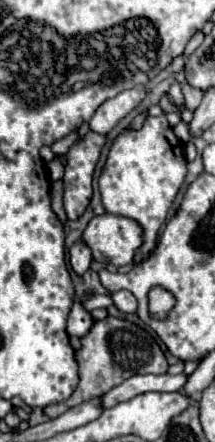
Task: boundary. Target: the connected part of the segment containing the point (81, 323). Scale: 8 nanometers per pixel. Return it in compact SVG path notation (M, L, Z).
M74 302L72 310L70 310L70 316L68 316L68 326L66 326L68 334L82 338L82 336L90 330L92 324L94 324L94 320L92 320L90 314L82 308L82 304L80 304L80 302Z

